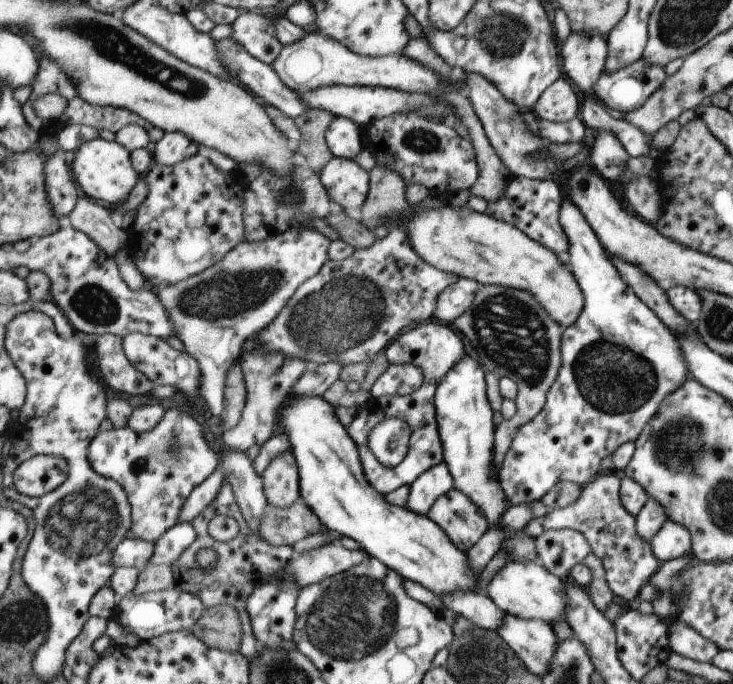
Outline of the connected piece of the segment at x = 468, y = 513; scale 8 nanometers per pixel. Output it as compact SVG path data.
M457 489L439 496L425 516L439 525L448 540L464 554L489 528L484 513Z

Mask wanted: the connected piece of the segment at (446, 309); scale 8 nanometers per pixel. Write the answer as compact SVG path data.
M461 277L445 290L436 305L436 314L432 319L443 323L453 323L469 306L480 285L473 280Z

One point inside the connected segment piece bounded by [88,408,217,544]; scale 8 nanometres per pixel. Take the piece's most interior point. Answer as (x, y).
(159, 469)

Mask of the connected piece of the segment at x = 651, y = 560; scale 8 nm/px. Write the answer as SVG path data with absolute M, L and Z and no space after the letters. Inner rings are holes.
M602 472L597 476L593 483L588 483L580 490L579 497L568 506L561 509L551 509L543 518L541 527L543 531L548 529L572 529L579 532L588 543L590 552L599 558L601 562L604 578L610 592L623 599L623 606L633 600L639 593L639 590L649 581L649 578L660 568L660 563L653 557L648 541L642 540L637 535L634 528L634 518L622 509L618 491L620 480L615 474Z

